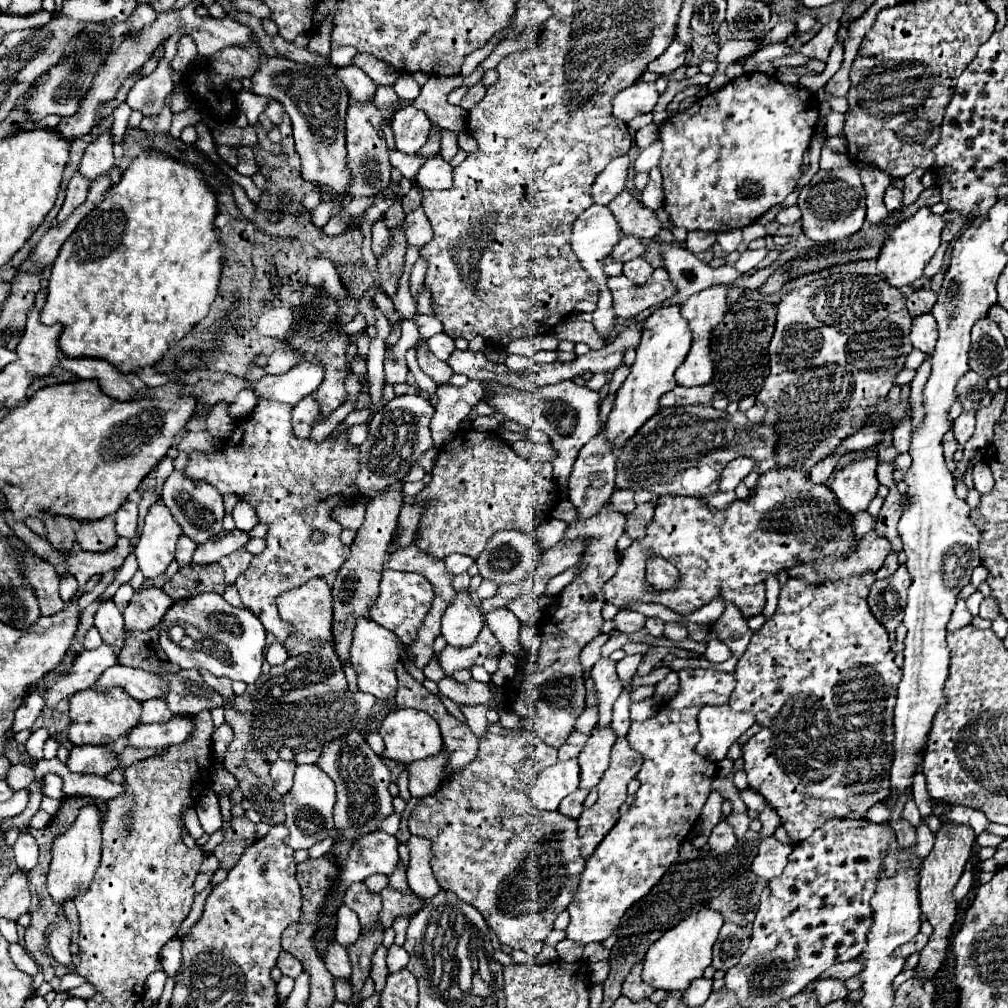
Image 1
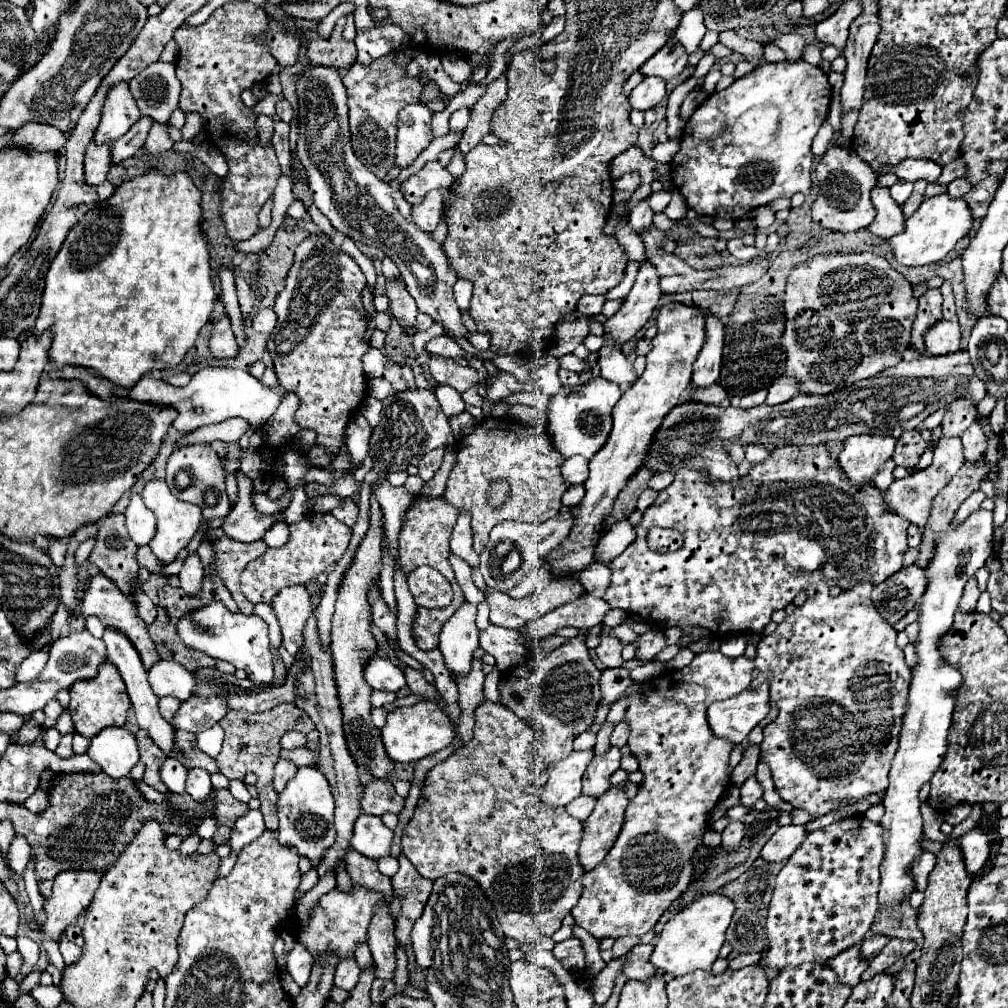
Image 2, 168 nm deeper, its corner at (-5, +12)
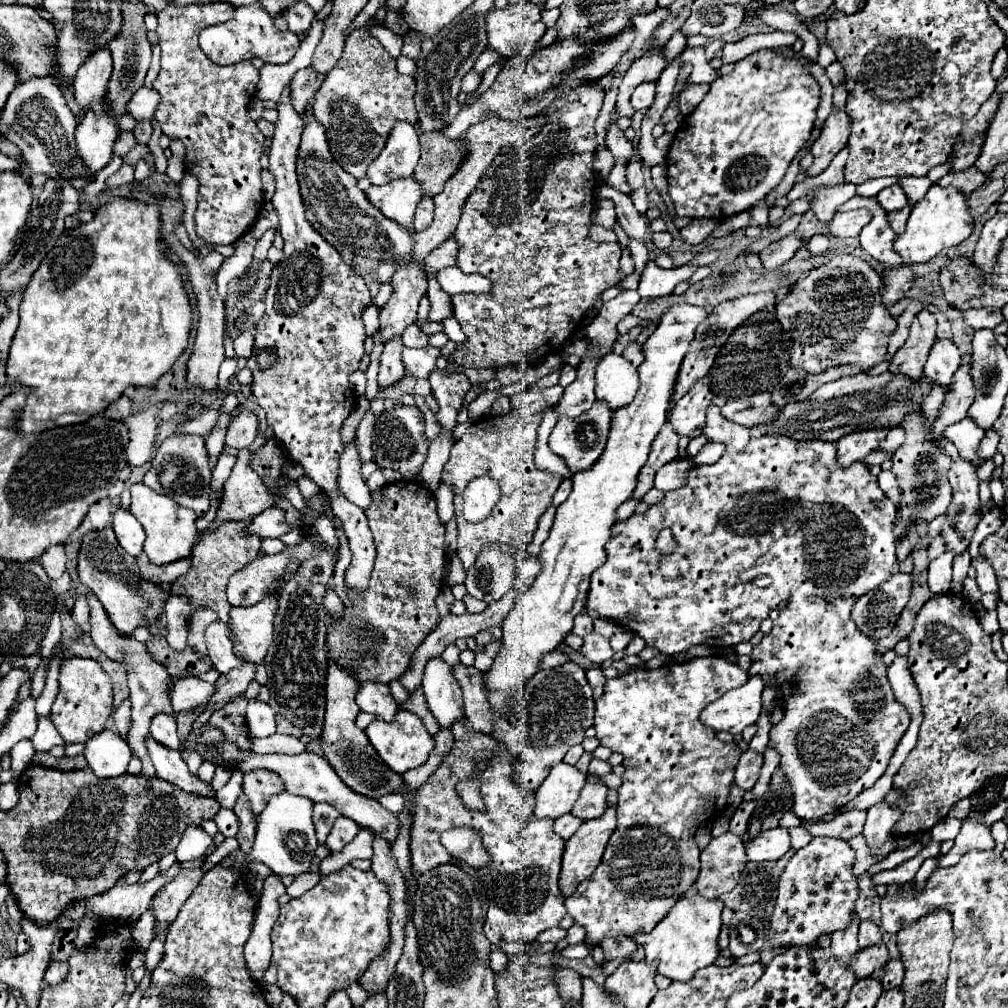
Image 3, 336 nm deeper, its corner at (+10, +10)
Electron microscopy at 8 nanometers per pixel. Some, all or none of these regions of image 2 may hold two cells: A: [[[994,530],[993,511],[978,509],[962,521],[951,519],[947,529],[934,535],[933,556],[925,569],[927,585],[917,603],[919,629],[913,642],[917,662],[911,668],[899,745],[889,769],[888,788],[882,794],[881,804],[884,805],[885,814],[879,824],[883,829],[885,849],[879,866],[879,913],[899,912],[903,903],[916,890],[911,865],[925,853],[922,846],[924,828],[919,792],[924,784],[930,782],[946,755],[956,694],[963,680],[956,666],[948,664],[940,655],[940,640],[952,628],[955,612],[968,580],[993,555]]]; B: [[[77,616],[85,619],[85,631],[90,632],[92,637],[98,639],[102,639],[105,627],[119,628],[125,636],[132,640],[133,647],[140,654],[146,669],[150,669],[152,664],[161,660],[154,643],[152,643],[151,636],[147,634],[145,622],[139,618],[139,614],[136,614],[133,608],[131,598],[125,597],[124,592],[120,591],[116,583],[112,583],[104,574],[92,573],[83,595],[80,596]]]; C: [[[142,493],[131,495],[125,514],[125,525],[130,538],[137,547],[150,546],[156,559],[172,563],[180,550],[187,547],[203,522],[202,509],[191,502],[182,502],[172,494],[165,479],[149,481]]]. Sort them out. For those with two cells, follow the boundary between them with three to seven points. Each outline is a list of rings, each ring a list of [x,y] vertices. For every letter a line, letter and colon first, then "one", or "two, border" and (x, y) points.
A: one
B: two, border (84, 618), (94, 614), (105, 626)
C: two, border (141, 494), (143, 503), (154, 514), (156, 520), (154, 535), (147, 544)

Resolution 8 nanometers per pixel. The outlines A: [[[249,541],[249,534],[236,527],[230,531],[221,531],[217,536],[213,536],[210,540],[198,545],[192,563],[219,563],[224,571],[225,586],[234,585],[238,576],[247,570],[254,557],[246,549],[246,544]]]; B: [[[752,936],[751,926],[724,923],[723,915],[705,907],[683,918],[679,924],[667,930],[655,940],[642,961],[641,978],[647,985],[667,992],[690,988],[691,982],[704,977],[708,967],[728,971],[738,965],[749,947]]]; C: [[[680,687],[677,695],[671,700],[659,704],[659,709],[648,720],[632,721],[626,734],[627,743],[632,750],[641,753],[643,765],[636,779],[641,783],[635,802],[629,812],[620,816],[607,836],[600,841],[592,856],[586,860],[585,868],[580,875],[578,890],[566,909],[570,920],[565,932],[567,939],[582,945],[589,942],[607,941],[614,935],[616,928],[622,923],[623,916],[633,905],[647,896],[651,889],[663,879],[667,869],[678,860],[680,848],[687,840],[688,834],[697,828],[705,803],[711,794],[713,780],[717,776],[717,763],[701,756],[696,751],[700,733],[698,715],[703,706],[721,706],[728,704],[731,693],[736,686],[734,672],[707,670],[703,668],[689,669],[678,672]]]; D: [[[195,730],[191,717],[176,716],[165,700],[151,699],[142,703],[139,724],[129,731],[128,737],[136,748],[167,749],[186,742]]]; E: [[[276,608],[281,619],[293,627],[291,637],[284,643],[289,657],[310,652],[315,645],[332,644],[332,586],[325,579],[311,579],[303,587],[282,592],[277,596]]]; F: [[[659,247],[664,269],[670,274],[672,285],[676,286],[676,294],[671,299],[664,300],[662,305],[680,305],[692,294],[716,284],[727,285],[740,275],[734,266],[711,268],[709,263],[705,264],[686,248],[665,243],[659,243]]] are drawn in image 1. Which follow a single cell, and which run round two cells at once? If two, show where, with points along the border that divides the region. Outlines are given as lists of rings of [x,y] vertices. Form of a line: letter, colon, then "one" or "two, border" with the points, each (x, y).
A: two, border (245, 547), (243, 546), (229, 555), (225, 555), (217, 562)
B: two, border (723, 922), (712, 947), (710, 966)
C: one
D: two, border (174, 717), (164, 722), (139, 724)
E: one
F: one

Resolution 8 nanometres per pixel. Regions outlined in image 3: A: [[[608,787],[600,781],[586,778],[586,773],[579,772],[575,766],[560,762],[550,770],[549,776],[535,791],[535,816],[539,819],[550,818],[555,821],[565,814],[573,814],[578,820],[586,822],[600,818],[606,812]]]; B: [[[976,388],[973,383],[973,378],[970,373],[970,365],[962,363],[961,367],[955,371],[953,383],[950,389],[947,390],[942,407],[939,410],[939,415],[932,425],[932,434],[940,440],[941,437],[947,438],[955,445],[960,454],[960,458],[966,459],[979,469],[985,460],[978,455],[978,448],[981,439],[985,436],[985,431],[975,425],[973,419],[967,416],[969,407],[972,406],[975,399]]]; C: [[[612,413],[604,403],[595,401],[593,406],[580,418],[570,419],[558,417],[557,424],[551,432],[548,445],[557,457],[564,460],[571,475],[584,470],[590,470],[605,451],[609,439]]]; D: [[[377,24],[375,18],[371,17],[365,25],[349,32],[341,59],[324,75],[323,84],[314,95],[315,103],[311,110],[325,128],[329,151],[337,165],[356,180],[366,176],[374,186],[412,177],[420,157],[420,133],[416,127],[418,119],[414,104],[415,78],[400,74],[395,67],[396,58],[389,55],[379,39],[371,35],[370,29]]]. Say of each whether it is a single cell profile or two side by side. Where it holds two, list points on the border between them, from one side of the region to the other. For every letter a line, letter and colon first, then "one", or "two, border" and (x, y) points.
A: two, border (587, 779), (580, 789), (579, 797), (573, 804), (570, 812)
B: two, border (966, 417), (958, 419), (949, 425), (943, 431), (942, 436)
C: one
D: two, border (415, 125), (406, 121), (398, 121), (394, 125), (378, 156), (366, 168), (366, 175)

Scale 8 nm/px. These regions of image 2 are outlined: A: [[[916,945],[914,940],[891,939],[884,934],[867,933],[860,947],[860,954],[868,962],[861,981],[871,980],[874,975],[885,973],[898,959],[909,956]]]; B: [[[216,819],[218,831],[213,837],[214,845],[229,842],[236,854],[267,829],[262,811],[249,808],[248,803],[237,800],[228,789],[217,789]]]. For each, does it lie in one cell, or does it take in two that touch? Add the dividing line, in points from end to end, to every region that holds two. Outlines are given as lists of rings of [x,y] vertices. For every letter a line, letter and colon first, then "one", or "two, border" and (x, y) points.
A: two, border (890, 938), (887, 944), (869, 963)
B: two, border (250, 809), (233, 824), (228, 838), (229, 841)

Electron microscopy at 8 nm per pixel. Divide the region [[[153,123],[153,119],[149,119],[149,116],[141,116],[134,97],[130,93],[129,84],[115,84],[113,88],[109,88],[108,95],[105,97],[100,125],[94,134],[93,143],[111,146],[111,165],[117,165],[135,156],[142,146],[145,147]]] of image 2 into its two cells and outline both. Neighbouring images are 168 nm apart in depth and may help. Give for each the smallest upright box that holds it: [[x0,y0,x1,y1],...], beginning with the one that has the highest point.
[[93,84,141,147],[111,116,153,165]]

